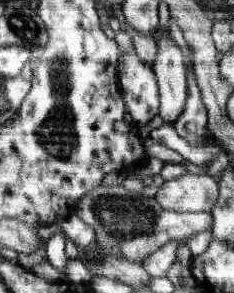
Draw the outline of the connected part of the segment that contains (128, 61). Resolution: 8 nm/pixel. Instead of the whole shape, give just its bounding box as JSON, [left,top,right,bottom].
[118,50,161,125]

